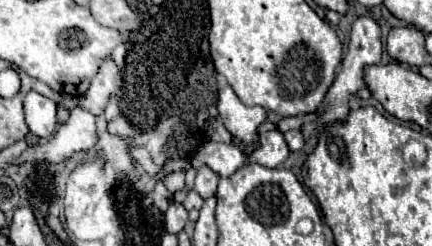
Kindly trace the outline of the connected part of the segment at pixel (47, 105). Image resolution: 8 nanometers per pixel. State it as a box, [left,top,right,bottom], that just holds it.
[23,92,57,138]

